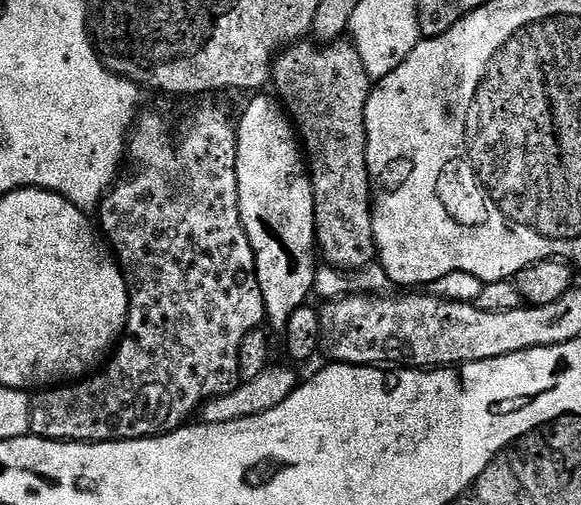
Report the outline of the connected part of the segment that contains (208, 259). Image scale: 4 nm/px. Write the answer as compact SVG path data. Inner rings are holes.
M205 104L194 114L193 124L186 126L181 141L177 141L169 140L169 124L159 113L144 112L142 111L136 117L127 141L127 160L128 163L137 164L137 173L127 177L126 180L118 179L105 193L105 198L99 205L100 231L110 249L115 253L121 272L125 275L125 285L129 291L129 317L111 359L100 371L88 378L66 383L64 386L50 386L38 391L32 397L29 405L31 410L29 430L32 435L42 436L44 440L79 444L102 444L108 440L150 440L153 436L165 436L176 428L188 425L198 415L202 404L206 404L208 400L214 400L216 396L231 394L242 384L239 374L239 346L243 346L243 338L247 338L251 330L262 327L266 323L263 290L259 290L255 254L251 250L251 242L243 230L243 222L239 214L237 129L234 121L232 119L229 121L228 114L219 105Z

